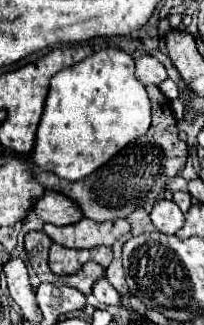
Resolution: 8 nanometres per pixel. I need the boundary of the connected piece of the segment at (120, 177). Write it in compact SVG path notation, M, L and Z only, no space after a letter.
M148 85L146 91L152 101L152 125L142 139L124 147L116 157L112 157L106 165L102 165L98 171L88 175L86 179L64 181L64 179L58 179L50 171L36 169L34 171L36 181L40 181L40 185L46 189L66 193L66 197L80 207L82 215L92 221L128 217L138 207L154 203L158 195L164 191L166 183L172 177L180 175L180 171L184 169L188 159L188 145L178 139L178 127L172 115L170 101L160 93L156 85Z

